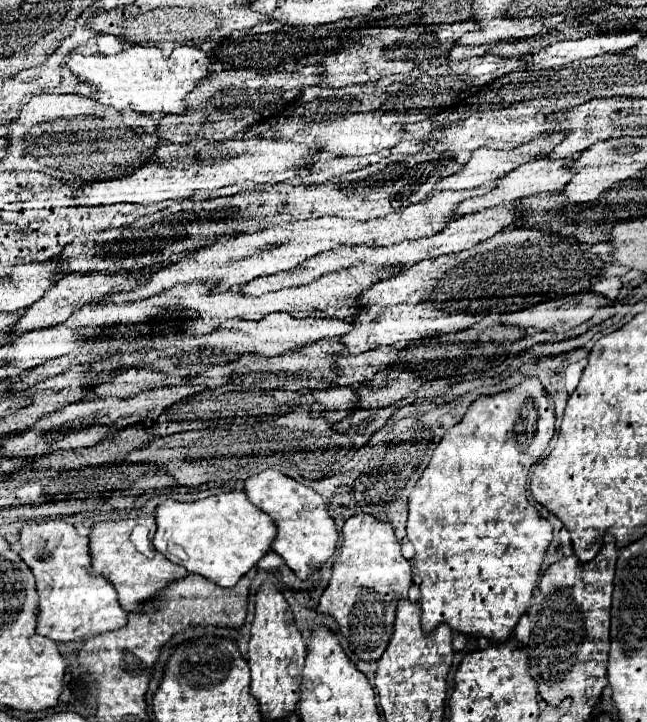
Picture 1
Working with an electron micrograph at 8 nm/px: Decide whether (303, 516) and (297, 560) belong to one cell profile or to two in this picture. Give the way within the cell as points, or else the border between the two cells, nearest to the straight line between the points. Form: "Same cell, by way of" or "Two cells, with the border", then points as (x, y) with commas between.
Same cell, by way of (295, 555)

